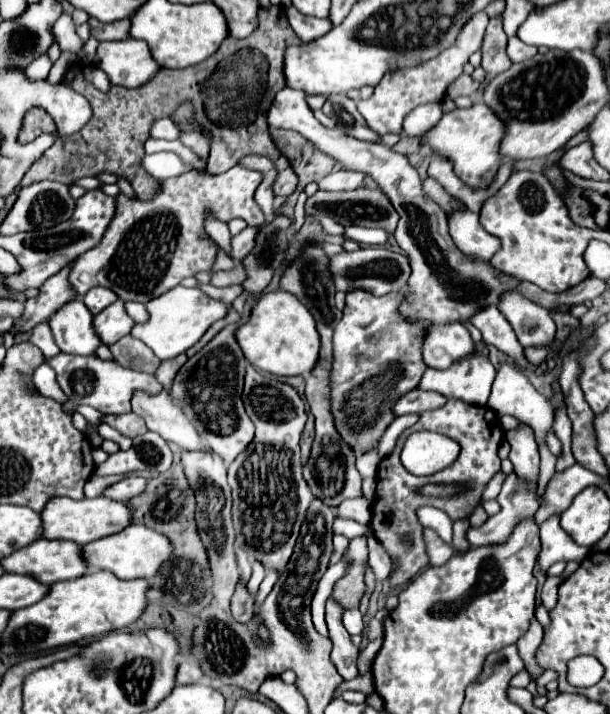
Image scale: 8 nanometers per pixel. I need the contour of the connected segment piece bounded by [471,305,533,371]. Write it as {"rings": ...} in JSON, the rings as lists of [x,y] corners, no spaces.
{"rings":[[[495,305],[485,307],[479,313],[475,313],[471,317],[471,323],[483,333],[483,341],[487,345],[493,345],[501,353],[513,357],[521,369],[533,371],[533,365],[529,365],[529,361],[525,361],[525,357],[523,357],[523,347],[517,341],[511,323],[501,315],[501,311]]]}

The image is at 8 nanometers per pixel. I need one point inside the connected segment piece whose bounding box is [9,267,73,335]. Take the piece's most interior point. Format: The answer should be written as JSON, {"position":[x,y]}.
{"position":[55,291]}

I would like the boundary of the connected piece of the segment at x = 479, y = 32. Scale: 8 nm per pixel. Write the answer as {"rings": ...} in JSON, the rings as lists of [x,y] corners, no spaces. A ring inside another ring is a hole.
{"rings":[[[485,13],[475,15],[461,31],[457,37],[457,43],[449,47],[449,51],[443,51],[437,55],[437,59],[431,59],[429,63],[421,63],[421,67],[411,67],[405,71],[397,71],[393,75],[385,75],[381,83],[375,87],[373,95],[367,101],[357,103],[361,115],[365,117],[367,125],[377,131],[379,135],[385,135],[389,131],[401,133],[401,123],[403,119],[417,107],[425,103],[439,103],[445,97],[447,87],[463,73],[463,65],[469,61],[469,57],[481,49],[485,27],[487,27],[489,17]]]}

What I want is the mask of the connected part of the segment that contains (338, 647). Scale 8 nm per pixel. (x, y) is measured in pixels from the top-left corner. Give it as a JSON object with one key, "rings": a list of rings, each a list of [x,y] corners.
{"rings":[[[327,599],[327,627],[329,627],[329,637],[333,641],[333,653],[331,659],[341,673],[345,681],[357,677],[357,657],[359,657],[359,647],[351,643],[349,633],[343,627],[343,607],[335,599]]]}

